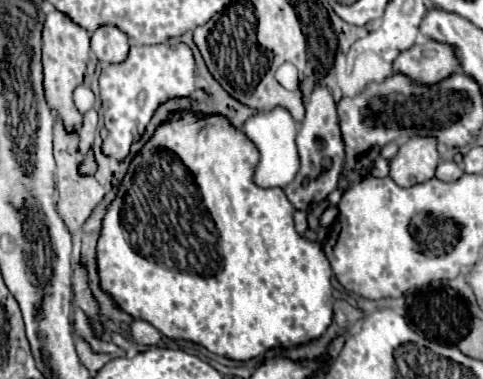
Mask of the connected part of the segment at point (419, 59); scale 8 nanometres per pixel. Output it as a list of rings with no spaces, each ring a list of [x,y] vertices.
[[[427,40],[415,44],[409,52],[401,52],[393,62],[393,70],[407,74],[419,84],[437,84],[453,72],[459,72],[453,48],[449,44],[437,44],[437,40]]]

